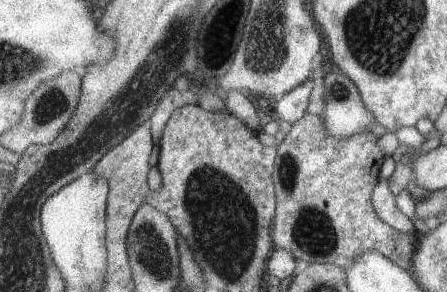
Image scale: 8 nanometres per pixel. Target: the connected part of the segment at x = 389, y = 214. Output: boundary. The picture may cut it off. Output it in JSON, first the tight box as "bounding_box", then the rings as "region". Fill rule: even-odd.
{"bounding_box":[373,177,415,233],"region":[[[380,177],[379,183],[377,183],[377,187],[373,192],[373,199],[379,217],[391,227],[402,233],[415,230],[415,225],[413,225],[411,219],[395,205],[395,193],[391,191],[391,183],[389,183],[388,178]]]}

